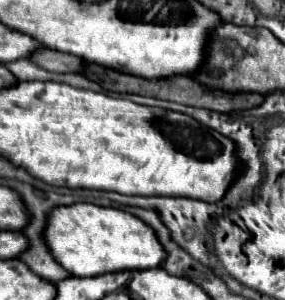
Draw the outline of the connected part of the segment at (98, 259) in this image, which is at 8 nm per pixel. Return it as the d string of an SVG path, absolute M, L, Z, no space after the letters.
M93 203L61 205L51 209L43 229L43 239L53 259L75 277L93 277L125 269L151 269L159 267L165 259L163 247L145 223L125 211Z

